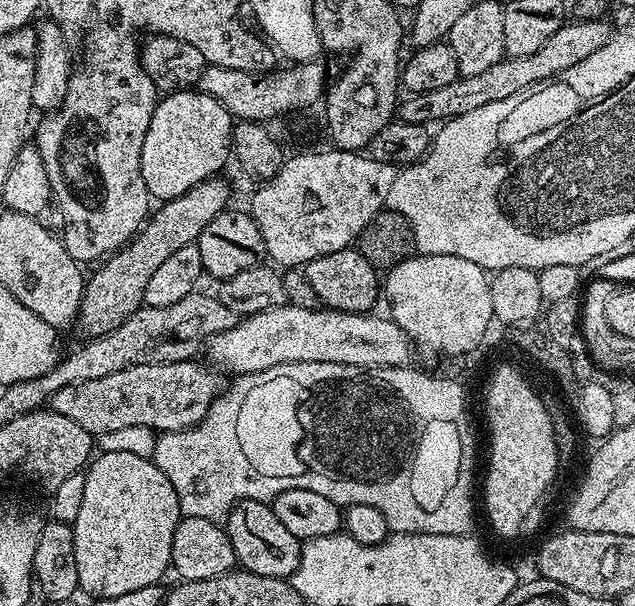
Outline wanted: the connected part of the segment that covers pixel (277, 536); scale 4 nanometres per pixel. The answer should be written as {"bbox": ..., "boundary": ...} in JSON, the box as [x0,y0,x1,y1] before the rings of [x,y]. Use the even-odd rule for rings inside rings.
{"bbox":[226,501,301,578],"boundary":[[[239,501],[226,518],[226,532],[234,547],[234,555],[241,570],[254,575],[291,578],[300,562],[301,542],[274,515],[267,501]]]}

